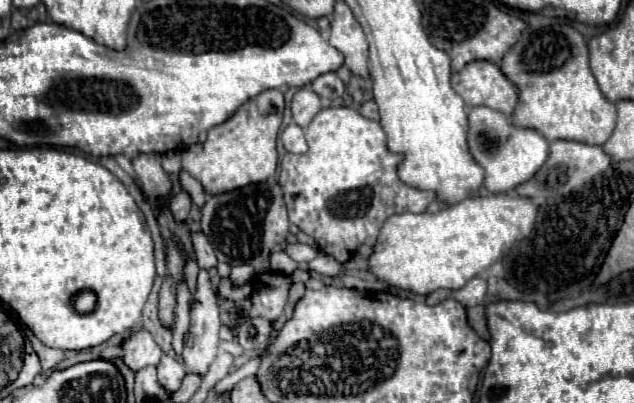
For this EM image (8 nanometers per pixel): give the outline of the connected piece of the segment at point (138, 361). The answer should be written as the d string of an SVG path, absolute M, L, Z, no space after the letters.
M143 327L133 329L131 337L123 343L123 361L133 369L139 371L147 365L159 365L159 359L163 355L161 347L153 341L151 333L145 331Z

